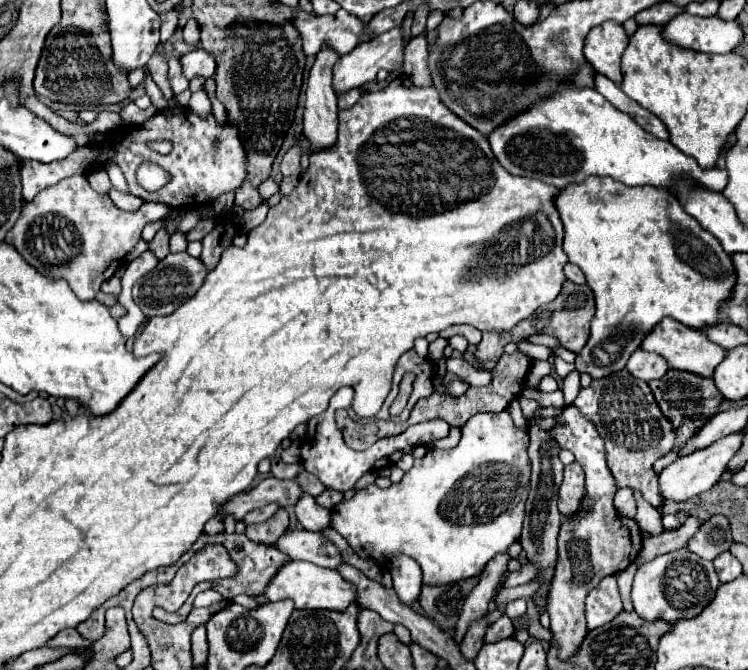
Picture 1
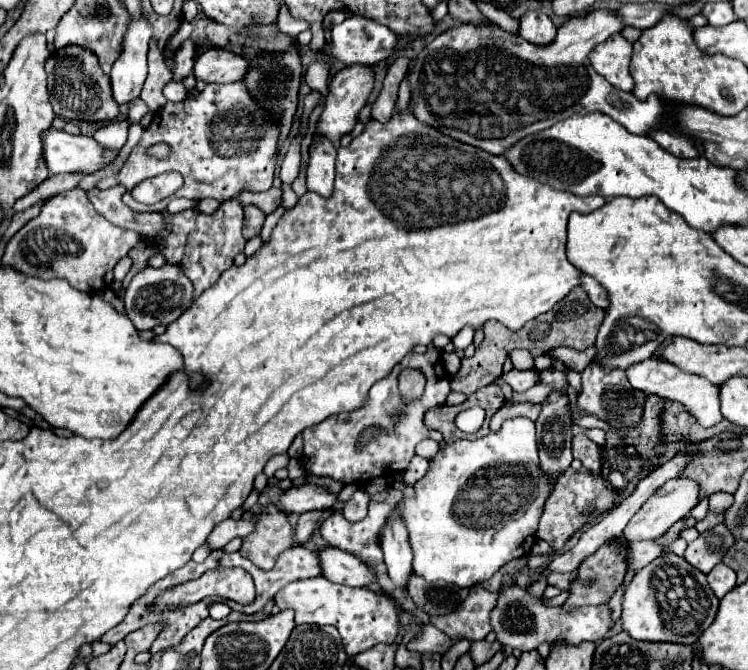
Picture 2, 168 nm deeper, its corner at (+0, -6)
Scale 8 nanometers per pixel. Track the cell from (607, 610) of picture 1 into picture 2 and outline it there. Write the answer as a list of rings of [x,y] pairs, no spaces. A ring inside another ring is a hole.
[[[509,585],[499,591],[499,599],[495,609],[491,611],[491,627],[497,635],[497,641],[505,647],[519,649],[519,651],[533,651],[541,643],[553,643],[563,641],[573,647],[581,645],[583,641],[601,641],[609,633],[609,607],[577,607],[577,609],[563,609],[559,607],[547,607],[543,605],[541,597],[531,595],[527,589],[521,589],[519,585]]]

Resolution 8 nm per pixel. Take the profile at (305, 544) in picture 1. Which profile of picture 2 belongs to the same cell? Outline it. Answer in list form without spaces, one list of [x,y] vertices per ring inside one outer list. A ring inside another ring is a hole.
[[[327,547],[319,551],[323,577],[327,577],[333,583],[349,585],[349,587],[367,587],[375,583],[375,571],[361,561],[359,557],[345,553],[335,547]]]

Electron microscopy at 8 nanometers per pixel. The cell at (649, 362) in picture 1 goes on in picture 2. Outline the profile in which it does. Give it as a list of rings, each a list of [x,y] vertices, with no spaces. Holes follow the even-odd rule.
[[[647,359],[647,361],[631,365],[627,369],[627,379],[637,391],[643,391],[643,393],[649,393],[649,395],[659,395],[663,399],[671,399],[671,401],[681,403],[695,417],[695,421],[701,427],[713,427],[719,421],[723,421],[723,415],[719,411],[719,385],[711,383],[705,377],[677,369],[677,365],[667,363],[667,361]]]

